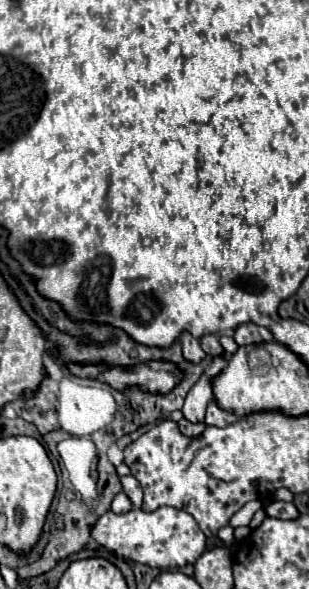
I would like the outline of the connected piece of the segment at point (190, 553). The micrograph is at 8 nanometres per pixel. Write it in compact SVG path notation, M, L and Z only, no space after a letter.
M161 507L153 513L145 513L143 509L131 509L129 513L123 515L107 511L91 527L91 537L105 549L125 559L157 569L183 567L187 563L193 563L195 557L201 557L201 553L207 549L205 545L207 537L205 533L201 533L193 515L173 507Z

